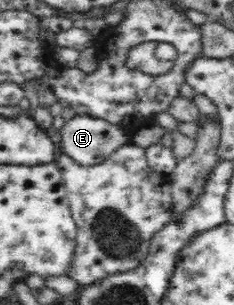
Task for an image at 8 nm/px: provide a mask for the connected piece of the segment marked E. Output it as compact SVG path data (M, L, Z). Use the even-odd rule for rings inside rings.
M76 115L59 130L62 136L59 152L86 166L98 166L114 150L129 143L122 126L89 115Z

